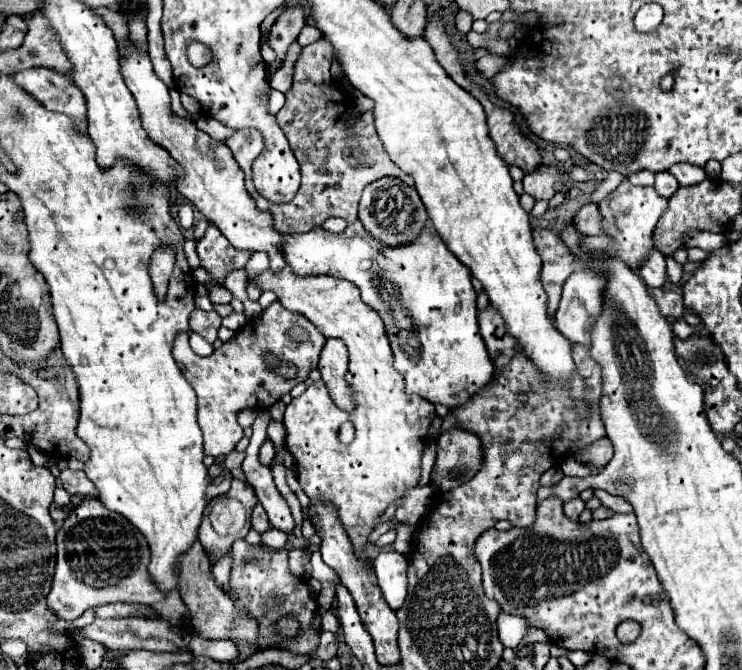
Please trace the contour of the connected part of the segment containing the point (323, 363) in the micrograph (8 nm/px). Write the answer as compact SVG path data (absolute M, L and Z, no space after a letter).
M328 339L318 361L318 369L322 373L322 381L328 387L330 399L336 405L352 405L352 395L344 381L346 367L348 367L348 351L344 349L344 343Z

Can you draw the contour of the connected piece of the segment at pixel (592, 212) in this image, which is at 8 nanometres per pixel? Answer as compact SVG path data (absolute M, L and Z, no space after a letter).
M586 203L582 205L576 215L572 217L572 225L576 231L580 231L582 235L600 235L602 233L602 225L600 225L600 211L598 205L594 203Z

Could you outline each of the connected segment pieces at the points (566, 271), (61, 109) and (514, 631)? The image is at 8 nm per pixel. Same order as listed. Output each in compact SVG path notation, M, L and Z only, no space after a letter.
M534 229L532 231L532 243L542 257L542 271L540 281L548 295L548 317L554 319L554 313L558 309L562 285L568 279L568 275L574 271L572 253L568 253L564 241L558 237L558 233L550 229Z
M26 69L16 73L14 83L20 85L30 97L36 97L36 101L48 111L72 117L72 127L86 135L84 95L80 95L80 89L70 77L52 73L52 69Z
M500 613L500 617L498 617L498 635L500 635L500 641L502 641L504 647L510 647L510 649L522 647L522 639L524 639L526 631L528 631L528 625L522 617Z

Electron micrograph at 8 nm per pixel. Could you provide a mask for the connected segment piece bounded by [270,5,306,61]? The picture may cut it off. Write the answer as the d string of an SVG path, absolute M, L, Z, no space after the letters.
M286 5L284 13L280 15L280 19L276 21L276 25L270 31L270 45L276 51L278 61L284 61L290 43L296 41L296 37L300 35L304 25L306 25L306 17L304 17L302 7Z

